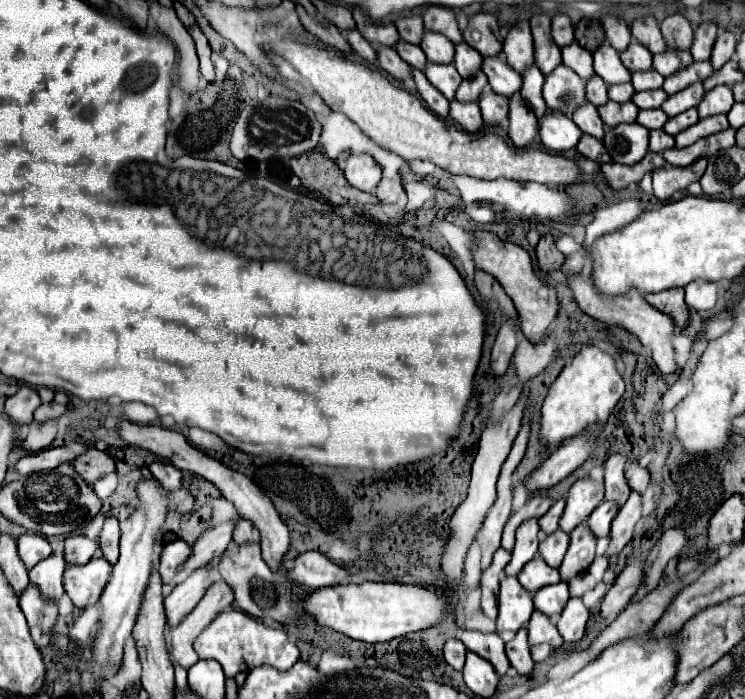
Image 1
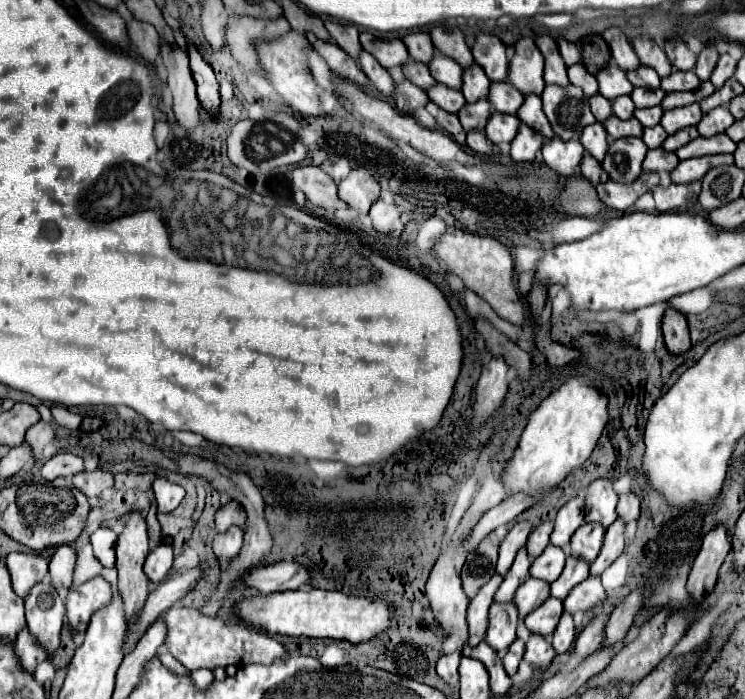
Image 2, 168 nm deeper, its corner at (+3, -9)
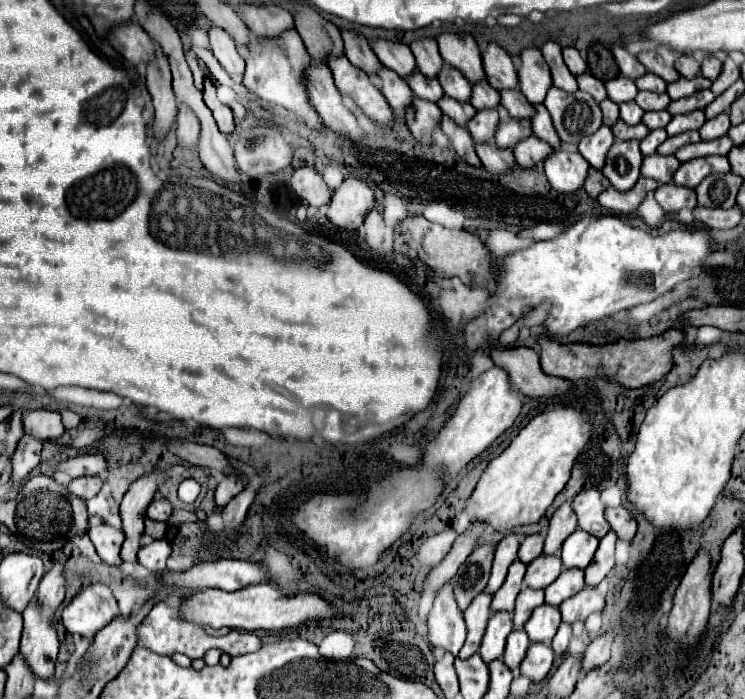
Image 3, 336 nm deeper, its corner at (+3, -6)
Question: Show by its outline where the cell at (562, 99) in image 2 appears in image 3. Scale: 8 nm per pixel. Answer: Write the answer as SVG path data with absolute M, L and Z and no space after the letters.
M551 86L543 104L551 114L561 142L579 144L583 136L597 132L597 128L601 126L599 104L587 92L577 90L569 94Z

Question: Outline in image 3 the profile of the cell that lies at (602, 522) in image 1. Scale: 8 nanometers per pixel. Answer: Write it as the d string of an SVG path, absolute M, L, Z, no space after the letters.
M575 530L565 542L563 542L563 566L565 568L587 568L593 560L593 554L599 546L599 540L583 530Z

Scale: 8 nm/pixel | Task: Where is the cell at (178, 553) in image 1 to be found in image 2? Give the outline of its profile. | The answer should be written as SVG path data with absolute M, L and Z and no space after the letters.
M157 545L155 549L149 551L149 555L145 559L145 565L143 565L143 571L151 581L159 583L159 581L165 579L171 565L173 565L173 549L171 549L171 545Z

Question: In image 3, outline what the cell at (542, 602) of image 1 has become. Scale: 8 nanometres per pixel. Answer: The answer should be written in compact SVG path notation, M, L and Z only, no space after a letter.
M541 604L537 610L533 610L531 618L525 624L525 632L531 642L543 642L549 644L561 624L561 612L557 606Z

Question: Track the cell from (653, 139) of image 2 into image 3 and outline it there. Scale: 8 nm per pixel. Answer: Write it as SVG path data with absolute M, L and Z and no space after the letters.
M661 128L661 130L651 130L643 140L641 140L641 152L643 156L649 156L649 154L655 154L657 152L657 146L661 142L665 142L667 138L667 132Z

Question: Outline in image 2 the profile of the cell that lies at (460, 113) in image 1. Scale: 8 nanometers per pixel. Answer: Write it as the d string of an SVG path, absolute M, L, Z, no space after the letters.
M469 131L467 133L467 145L479 155L493 155L493 153L497 153L497 147L481 131Z

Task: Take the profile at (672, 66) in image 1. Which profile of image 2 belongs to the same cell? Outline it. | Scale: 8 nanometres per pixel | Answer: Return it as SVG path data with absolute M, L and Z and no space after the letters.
M673 71L669 77L661 79L661 89L665 93L675 93L675 91L693 91L701 85L699 77L693 71Z

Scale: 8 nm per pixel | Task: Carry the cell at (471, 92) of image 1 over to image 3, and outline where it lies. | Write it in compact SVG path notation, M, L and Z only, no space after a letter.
M489 108L489 110L479 110L475 118L469 120L467 130L471 132L475 142L491 142L497 124L499 124L497 108Z

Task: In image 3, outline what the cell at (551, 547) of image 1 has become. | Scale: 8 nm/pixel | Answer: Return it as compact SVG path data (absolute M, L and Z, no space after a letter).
M541 554L539 558L535 558L527 566L525 582L531 588L547 588L553 580L557 580L561 570L563 570L563 564L561 564L561 558L557 554L555 556Z

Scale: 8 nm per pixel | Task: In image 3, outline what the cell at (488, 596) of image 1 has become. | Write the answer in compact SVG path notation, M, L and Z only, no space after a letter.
M481 592L477 594L477 598L473 598L473 602L469 604L469 608L465 610L465 622L467 622L467 640L459 652L459 658L469 658L479 650L483 632L487 628L487 620L491 616L491 594Z

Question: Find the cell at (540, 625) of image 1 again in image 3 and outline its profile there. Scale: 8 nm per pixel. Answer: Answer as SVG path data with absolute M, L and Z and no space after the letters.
M535 642L529 646L523 662L521 662L521 674L529 676L533 682L541 682L553 664L553 650L541 642Z

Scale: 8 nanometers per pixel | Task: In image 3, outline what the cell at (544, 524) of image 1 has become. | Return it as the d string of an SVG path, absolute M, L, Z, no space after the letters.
M531 534L527 536L523 542L521 542L521 548L519 548L519 560L529 564L531 560L535 560L537 556L543 554L543 542L545 538L541 534Z

